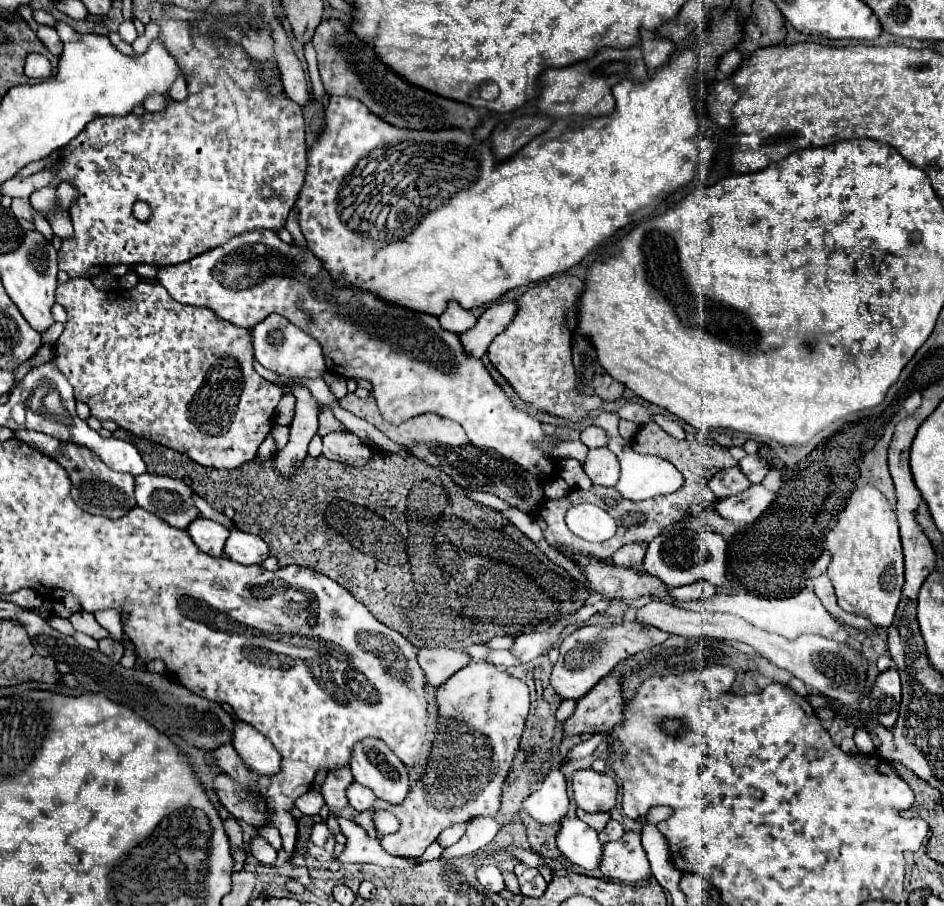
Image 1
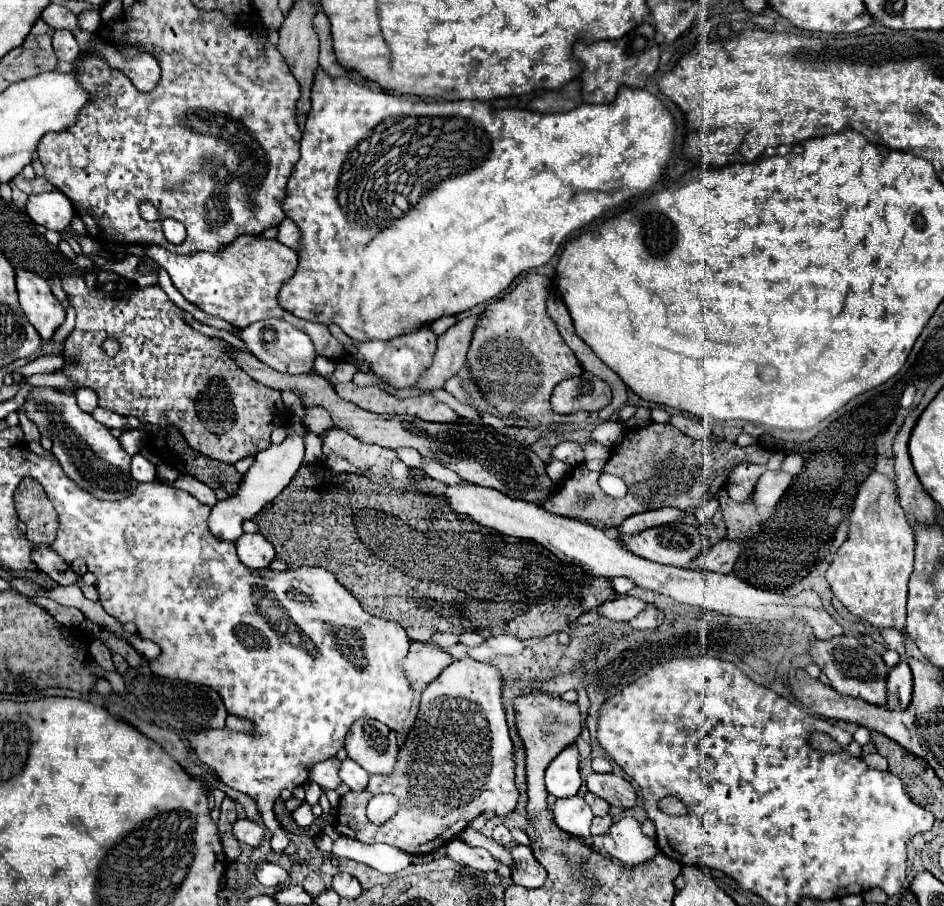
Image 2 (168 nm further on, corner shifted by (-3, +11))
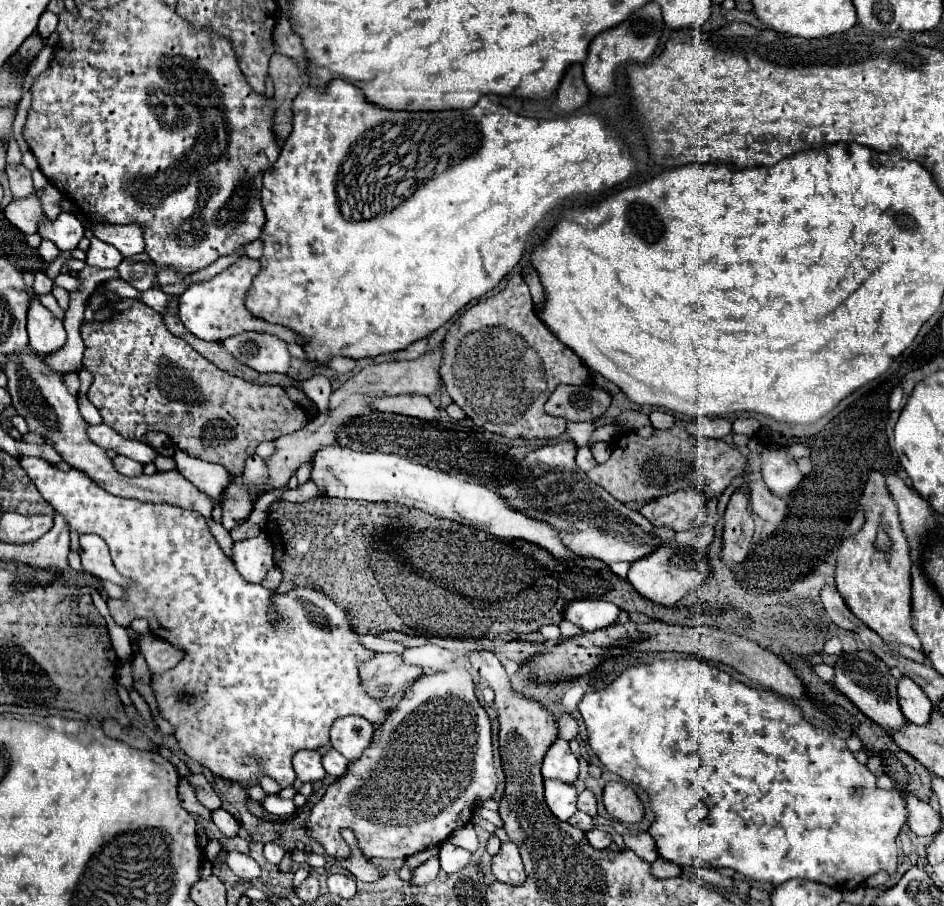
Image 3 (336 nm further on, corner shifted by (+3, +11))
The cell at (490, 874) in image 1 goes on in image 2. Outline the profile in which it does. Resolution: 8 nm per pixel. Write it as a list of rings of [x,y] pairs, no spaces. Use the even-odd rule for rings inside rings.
[[[451,840],[447,844],[447,856],[461,866],[469,866],[469,868],[475,868],[475,870],[481,870],[481,872],[497,870],[497,862],[487,850],[471,848],[461,840]]]

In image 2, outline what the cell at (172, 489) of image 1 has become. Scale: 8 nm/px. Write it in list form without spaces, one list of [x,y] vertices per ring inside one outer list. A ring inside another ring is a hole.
[[[135,454],[131,458],[131,474],[139,482],[153,482],[155,480],[155,466],[143,458],[141,454]]]

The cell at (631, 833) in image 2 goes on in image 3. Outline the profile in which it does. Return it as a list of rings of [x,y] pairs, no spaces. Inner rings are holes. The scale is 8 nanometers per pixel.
[[[601,828],[589,830],[589,832],[587,832],[587,840],[589,840],[589,844],[591,844],[593,848],[597,848],[597,850],[605,850],[605,848],[609,848],[609,846],[613,844],[613,836],[611,836],[609,832],[601,830]]]

